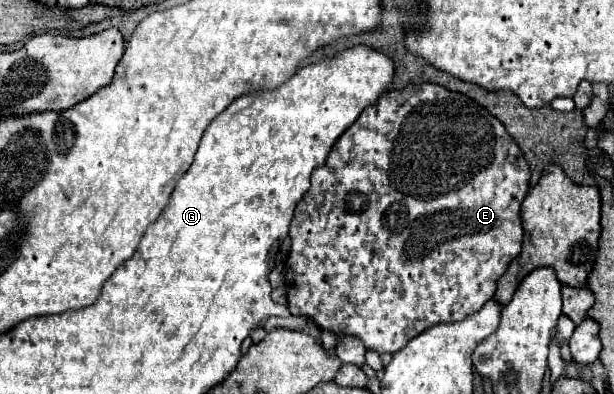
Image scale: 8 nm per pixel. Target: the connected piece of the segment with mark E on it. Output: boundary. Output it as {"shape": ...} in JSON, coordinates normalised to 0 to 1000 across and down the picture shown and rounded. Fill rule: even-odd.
{"shape":[[[689,211],[682,221],[660,221],[653,231],[634,231],[627,246],[617,246],[611,266],[594,277],[585,292],[585,307],[565,327],[542,368],[533,409],[526,424],[516,424],[507,439],[507,475],[487,510],[471,602],[477,612],[474,642],[467,652],[467,769],[477,799],[493,799],[513,815],[516,830],[536,840],[549,860],[555,855],[581,855],[594,871],[594,886],[624,896],[643,896],[663,876],[669,855],[679,855],[686,840],[708,820],[738,820],[774,799],[803,749],[809,708],[822,693],[826,673],[845,647],[849,637],[849,556],[845,530],[862,485],[862,424],[822,332],[819,312],[803,297],[790,272],[777,266],[770,251],[738,236],[718,216]]]}

